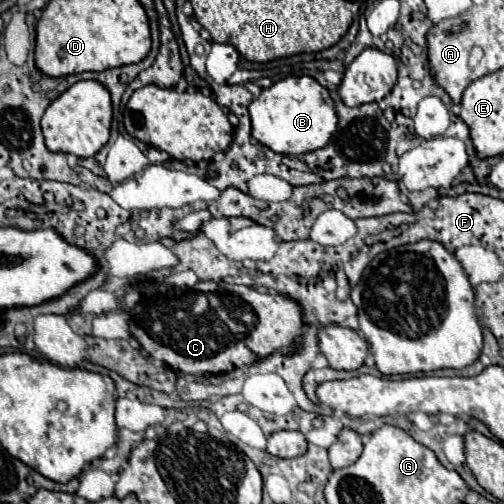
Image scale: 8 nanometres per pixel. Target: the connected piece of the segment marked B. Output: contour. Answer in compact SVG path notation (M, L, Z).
M289 76L263 90L251 104L251 134L279 154L305 154L323 148L337 130L337 114L329 92L309 76Z

